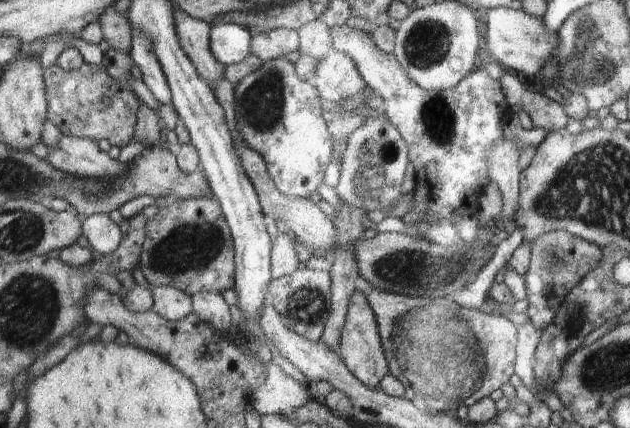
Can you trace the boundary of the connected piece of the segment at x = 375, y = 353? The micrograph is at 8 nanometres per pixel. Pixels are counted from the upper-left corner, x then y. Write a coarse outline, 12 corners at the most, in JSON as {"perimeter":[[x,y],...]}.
{"perimeter":[[367,295],[350,297],[337,350],[361,383],[388,373]]}

